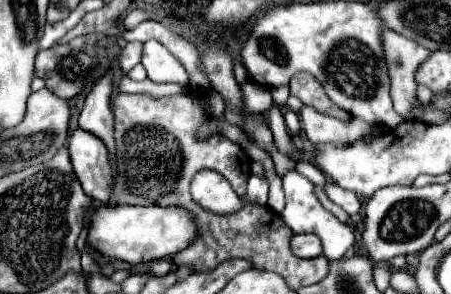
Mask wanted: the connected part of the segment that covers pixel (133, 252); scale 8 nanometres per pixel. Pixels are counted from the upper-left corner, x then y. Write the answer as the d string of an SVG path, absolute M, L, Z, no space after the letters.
M115 205L101 207L95 211L89 227L89 243L109 259L121 259L131 265L147 263L155 259L171 257L183 251L197 235L197 225L187 209L183 207L133 207Z

